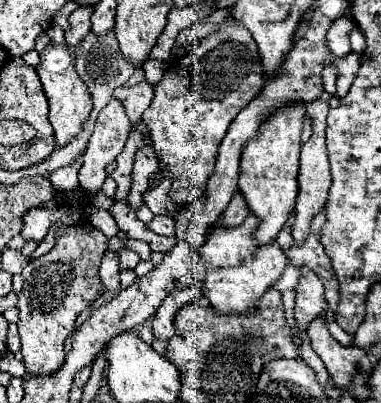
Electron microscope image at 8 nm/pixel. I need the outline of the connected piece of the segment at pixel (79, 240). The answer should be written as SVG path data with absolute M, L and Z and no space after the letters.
M61 227L59 229L59 237L57 237L57 245L43 257L31 259L29 265L25 267L23 273L23 289L19 293L19 337L21 337L21 355L23 355L23 363L27 369L27 375L31 377L39 377L39 375L53 375L55 371L59 371L65 363L65 351L63 351L63 341L73 333L73 323L77 319L77 315L91 305L99 295L101 295L101 279L99 279L99 265L101 265L101 257L105 253L107 247L107 237L99 231L99 229L81 229L81 227Z

